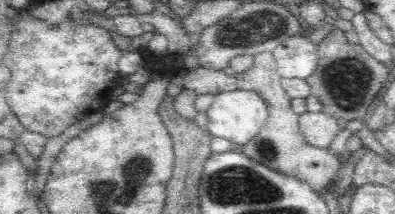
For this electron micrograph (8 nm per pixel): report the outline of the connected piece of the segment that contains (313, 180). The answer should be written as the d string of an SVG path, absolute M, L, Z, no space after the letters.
M259 53L253 56L253 63L248 70L234 75L237 88L257 92L267 104L269 112L267 121L250 142L242 145L242 153L249 159L264 164L282 174L296 177L312 187L312 190L322 194L336 181L336 172L344 162L344 155L340 156L329 149L310 146L300 132L297 123L299 114L292 110L291 98L281 84L273 53Z

